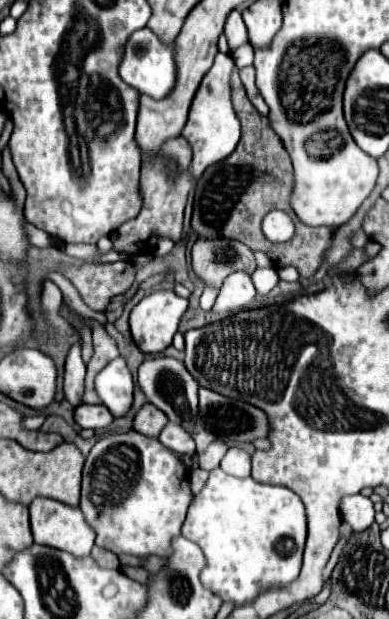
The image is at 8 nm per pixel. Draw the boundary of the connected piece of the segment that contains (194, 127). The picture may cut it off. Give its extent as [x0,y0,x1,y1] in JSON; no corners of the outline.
[183,52,241,178]

